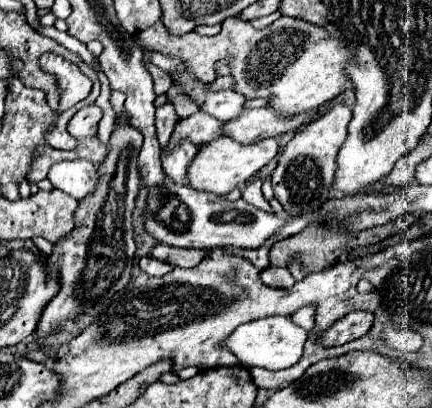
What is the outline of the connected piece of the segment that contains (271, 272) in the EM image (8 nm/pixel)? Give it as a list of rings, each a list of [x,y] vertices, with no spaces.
[[[268,266],[260,272],[260,280],[266,284],[266,286],[272,286],[272,288],[290,288],[294,284],[294,278],[290,276],[288,268],[282,268],[282,266]]]

